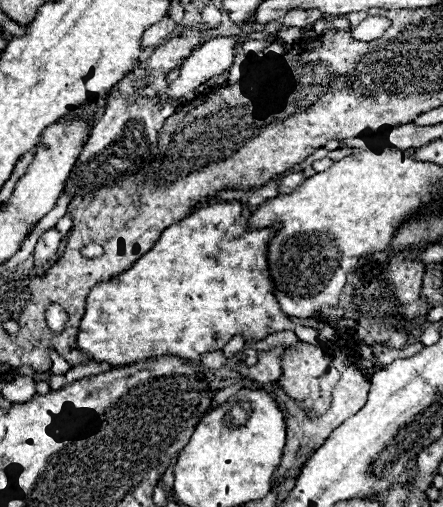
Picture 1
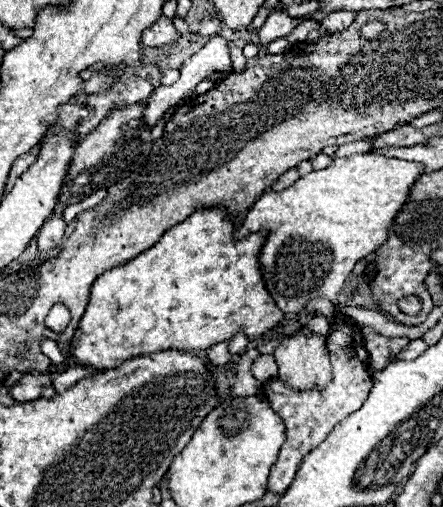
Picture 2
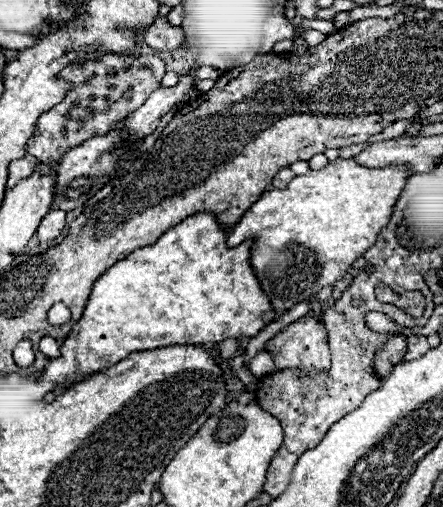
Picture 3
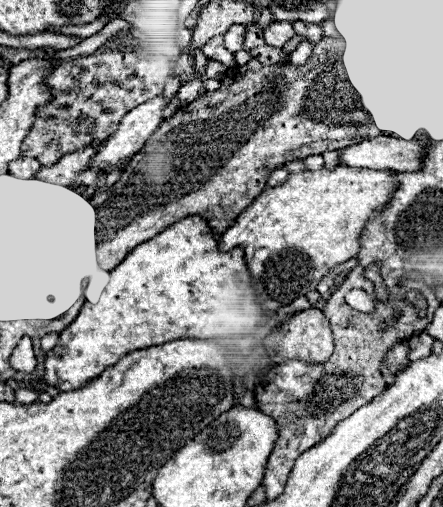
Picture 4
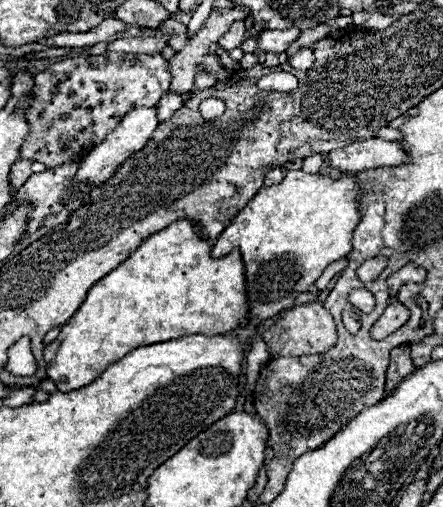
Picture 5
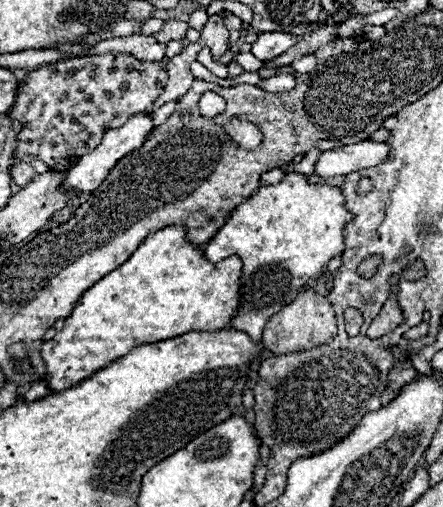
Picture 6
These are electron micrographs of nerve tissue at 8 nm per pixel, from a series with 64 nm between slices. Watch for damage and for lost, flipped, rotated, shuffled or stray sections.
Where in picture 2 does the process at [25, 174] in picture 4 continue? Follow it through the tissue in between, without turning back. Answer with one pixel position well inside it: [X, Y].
[21, 165]

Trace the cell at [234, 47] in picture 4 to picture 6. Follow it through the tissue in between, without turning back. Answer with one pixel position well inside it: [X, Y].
[236, 27]

